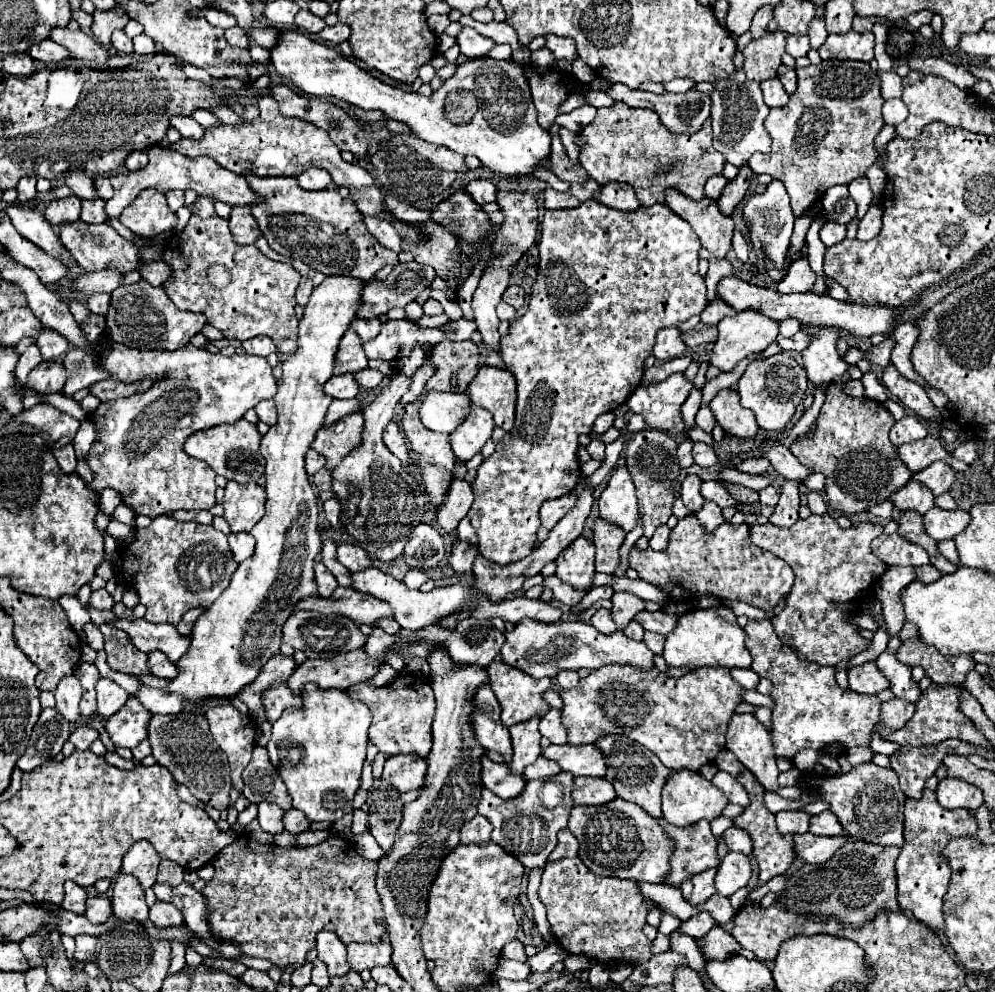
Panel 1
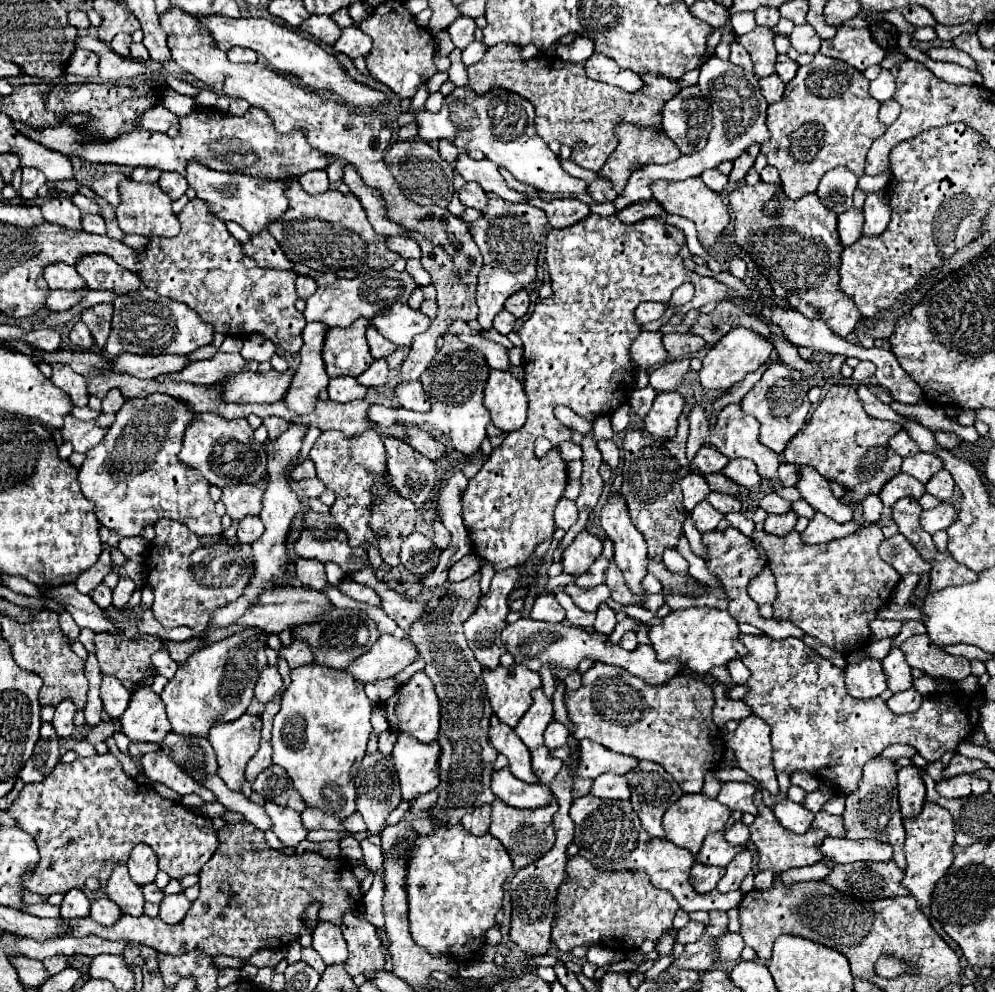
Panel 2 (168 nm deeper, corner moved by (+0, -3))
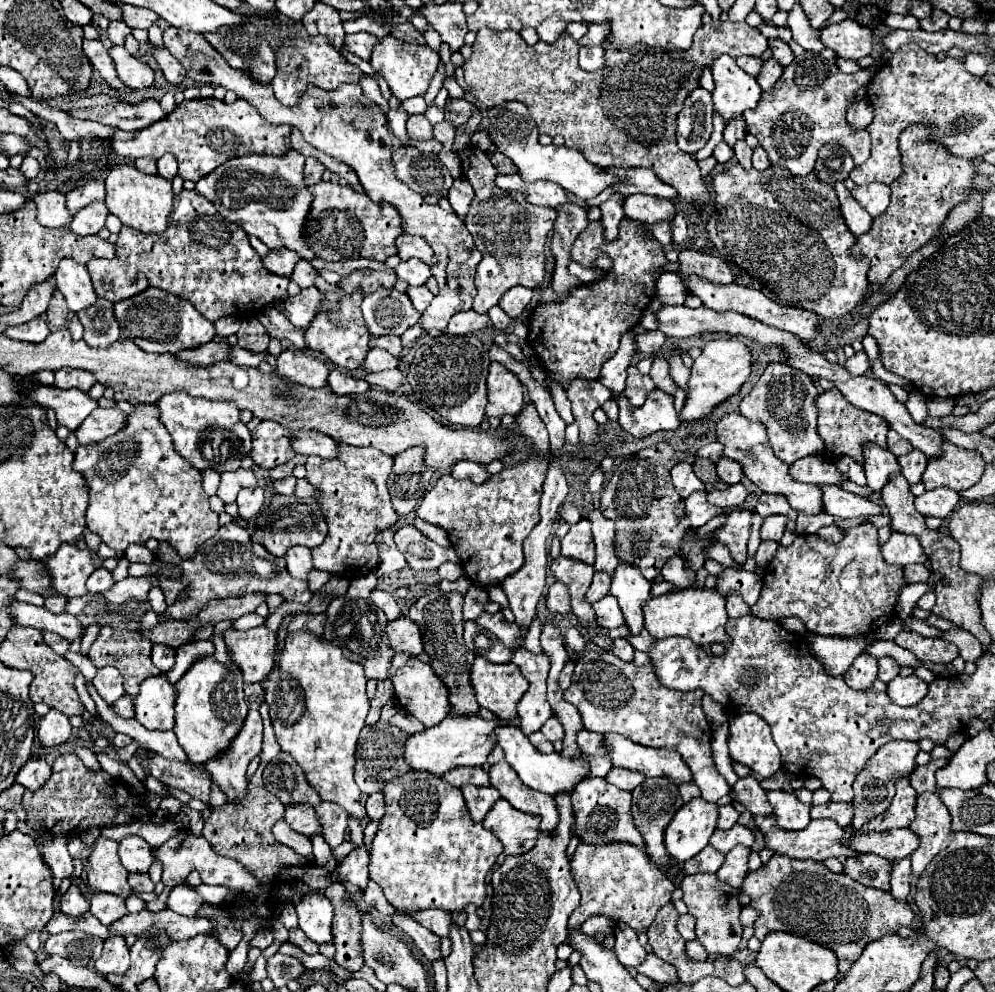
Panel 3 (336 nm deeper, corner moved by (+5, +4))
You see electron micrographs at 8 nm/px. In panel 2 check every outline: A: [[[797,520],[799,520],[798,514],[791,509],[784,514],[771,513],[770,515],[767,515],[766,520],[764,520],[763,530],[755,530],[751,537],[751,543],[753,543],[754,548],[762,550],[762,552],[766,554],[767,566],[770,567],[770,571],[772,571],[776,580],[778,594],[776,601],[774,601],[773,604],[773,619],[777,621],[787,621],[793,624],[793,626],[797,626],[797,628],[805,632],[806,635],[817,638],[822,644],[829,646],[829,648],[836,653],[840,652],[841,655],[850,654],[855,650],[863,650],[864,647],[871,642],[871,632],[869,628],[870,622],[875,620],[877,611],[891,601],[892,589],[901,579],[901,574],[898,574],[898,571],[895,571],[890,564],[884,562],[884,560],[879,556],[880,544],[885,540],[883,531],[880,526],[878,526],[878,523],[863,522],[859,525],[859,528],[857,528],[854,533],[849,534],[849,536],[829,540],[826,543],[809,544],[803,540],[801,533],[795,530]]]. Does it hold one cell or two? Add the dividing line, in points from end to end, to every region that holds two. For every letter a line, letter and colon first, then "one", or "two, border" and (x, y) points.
A: two, border (763, 530), (773, 535), (784, 535), (794, 530)

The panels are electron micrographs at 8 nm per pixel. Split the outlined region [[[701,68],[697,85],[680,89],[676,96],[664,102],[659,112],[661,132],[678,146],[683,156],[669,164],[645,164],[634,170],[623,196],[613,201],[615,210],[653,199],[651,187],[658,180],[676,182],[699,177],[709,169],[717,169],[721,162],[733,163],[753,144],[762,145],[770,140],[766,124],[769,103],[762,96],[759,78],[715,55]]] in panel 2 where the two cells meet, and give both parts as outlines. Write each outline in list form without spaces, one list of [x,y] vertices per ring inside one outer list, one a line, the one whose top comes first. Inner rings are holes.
[[[711,56],[701,67],[698,77],[700,93],[710,102],[712,115],[712,128],[708,134],[707,144],[703,150],[693,154],[683,155],[678,160],[669,161],[669,164],[645,164],[634,170],[630,176],[623,196],[613,201],[615,210],[628,207],[635,202],[653,199],[652,184],[658,180],[676,182],[699,177],[709,169],[717,169],[721,162],[734,162],[747,148],[753,144],[762,145],[770,140],[770,132],[766,124],[767,108],[769,103],[762,96],[759,78],[753,72],[724,61],[717,56]]]
[[[698,85],[680,89],[676,96],[670,97],[670,100],[664,102],[659,117],[661,132],[678,146],[682,155],[693,154],[706,146],[712,128],[711,106],[709,100],[700,93]]]

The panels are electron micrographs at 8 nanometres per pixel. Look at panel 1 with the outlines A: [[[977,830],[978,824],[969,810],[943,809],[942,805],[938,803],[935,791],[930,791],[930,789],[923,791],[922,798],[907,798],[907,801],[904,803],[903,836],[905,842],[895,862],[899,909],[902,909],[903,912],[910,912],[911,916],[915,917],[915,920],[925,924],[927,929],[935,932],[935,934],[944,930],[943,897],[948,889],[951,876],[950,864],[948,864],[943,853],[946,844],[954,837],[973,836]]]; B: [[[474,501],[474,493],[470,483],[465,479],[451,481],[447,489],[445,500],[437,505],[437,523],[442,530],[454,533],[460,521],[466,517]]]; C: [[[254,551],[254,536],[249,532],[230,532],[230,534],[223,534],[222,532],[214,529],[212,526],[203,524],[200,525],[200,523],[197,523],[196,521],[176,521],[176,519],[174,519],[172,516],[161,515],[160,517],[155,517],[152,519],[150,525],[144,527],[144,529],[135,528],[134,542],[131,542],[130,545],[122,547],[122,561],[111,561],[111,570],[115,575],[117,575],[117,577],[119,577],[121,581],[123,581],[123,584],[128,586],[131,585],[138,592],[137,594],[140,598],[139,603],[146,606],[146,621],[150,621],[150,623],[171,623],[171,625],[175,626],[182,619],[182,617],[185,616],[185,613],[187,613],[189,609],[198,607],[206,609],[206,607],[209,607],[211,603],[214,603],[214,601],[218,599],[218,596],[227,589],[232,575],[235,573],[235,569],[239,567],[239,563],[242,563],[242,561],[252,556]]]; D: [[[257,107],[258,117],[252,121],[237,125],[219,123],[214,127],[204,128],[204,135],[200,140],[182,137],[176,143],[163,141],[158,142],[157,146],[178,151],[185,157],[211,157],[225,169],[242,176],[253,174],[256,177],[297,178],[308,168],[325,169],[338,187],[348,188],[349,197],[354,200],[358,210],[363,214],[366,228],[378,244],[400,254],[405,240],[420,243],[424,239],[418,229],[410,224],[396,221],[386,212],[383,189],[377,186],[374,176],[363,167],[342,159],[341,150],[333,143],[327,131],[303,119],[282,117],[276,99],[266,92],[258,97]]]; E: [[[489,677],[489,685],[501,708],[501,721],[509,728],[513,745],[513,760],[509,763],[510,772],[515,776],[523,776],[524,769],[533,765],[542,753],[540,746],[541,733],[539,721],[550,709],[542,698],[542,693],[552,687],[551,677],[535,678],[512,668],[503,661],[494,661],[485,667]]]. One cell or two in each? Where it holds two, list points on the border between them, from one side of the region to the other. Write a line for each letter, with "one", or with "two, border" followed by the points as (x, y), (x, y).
A: one
B: one
C: two, border (227, 534), (230, 552), (238, 563)
D: two, border (363, 216), (371, 214), (385, 218), (404, 240)
E: two, border (540, 718), (532, 716), (528, 720), (517, 722), (508, 727)

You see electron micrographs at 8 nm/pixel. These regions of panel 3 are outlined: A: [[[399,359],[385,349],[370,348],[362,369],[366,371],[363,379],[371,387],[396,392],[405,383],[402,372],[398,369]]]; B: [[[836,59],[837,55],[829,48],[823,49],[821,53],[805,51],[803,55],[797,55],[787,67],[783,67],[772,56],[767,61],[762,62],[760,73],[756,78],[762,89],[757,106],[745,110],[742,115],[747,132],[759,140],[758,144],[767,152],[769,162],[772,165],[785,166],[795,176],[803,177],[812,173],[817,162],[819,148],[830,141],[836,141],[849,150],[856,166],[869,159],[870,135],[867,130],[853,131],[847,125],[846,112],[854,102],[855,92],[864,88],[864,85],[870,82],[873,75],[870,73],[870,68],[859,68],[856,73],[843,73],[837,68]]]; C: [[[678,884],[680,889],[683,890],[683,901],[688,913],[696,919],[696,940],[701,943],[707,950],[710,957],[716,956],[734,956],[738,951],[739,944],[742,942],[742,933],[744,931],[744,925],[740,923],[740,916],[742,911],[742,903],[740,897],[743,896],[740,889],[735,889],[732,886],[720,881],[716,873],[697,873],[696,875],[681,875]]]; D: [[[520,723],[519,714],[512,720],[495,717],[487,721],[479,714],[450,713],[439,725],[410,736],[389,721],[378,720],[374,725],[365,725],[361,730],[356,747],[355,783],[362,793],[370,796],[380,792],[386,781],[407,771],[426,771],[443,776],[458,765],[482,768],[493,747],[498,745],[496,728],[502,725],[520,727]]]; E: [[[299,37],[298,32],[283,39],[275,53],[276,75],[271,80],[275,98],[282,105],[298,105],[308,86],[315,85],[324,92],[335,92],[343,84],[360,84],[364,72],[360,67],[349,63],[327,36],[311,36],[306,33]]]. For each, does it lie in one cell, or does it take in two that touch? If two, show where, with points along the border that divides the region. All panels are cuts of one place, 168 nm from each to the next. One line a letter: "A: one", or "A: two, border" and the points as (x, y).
A: two, border (397, 368), (381, 370), (366, 371)
B: two, border (784, 67), (774, 84), (767, 90), (762, 91)
C: one
D: two, border (410, 736), (404, 744), (403, 754), (404, 759), (412, 769)
E: one

